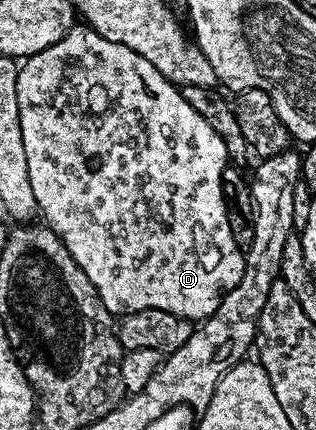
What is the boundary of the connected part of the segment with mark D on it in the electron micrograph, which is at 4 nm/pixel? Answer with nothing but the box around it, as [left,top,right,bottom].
[18,26,244,322]

